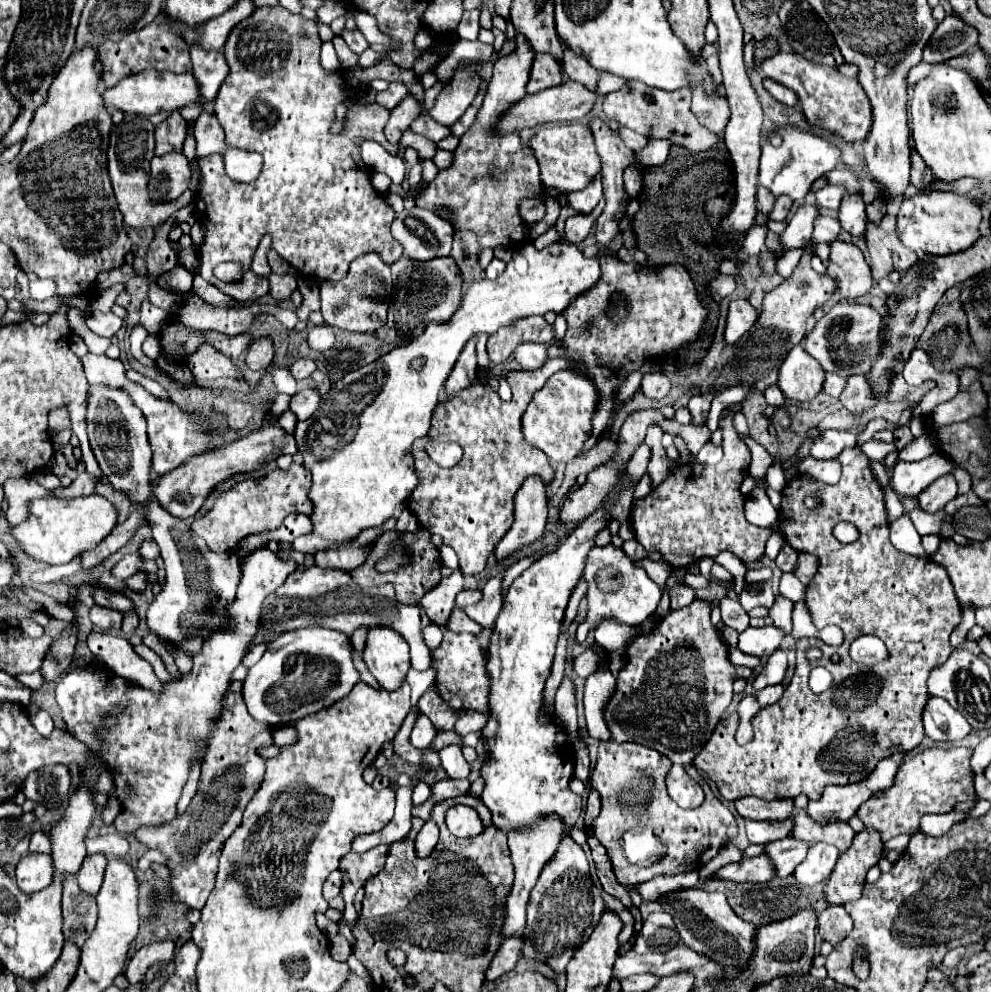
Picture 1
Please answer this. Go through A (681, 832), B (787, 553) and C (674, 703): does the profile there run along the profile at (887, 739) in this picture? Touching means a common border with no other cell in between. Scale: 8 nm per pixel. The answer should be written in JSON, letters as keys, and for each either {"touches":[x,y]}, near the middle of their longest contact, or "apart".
{"A":{"touches":[697,769]},"B":{"touches":[792,546]},"C":{"touches":[707,741]}}

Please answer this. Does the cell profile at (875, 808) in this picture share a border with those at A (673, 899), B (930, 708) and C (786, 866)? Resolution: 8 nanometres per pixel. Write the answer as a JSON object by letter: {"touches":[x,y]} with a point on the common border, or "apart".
{"A":"apart","B":{"touches":[947,745]},"C":"apart"}

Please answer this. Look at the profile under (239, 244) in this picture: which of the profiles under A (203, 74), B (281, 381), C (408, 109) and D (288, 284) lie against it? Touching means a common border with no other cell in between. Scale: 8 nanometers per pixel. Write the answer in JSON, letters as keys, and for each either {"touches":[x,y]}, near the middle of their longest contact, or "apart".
{"A":{"touches":[226,76]},"B":"apart","C":{"touches":[384,131]},"D":{"touches":[269,285]}}

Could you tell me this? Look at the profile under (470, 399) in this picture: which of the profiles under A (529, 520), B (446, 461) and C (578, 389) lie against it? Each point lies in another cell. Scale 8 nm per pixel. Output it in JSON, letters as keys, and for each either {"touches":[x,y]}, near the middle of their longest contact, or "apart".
{"A":{"touches":[513,505]},"B":{"touches":[447,442]},"C":{"touches":[525,411]}}

